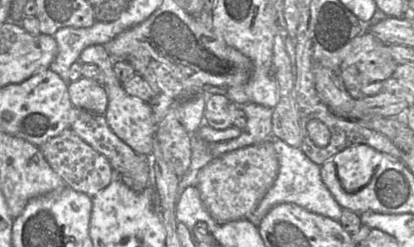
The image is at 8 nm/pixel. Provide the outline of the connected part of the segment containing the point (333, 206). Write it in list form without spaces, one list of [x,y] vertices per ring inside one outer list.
[[[273,136],[270,137],[269,141],[272,142],[278,157],[278,175],[271,188],[246,219],[258,227],[261,220],[272,207],[280,203],[294,203],[311,212],[339,221],[343,208],[322,181],[320,166],[310,160],[298,147],[292,147]]]

